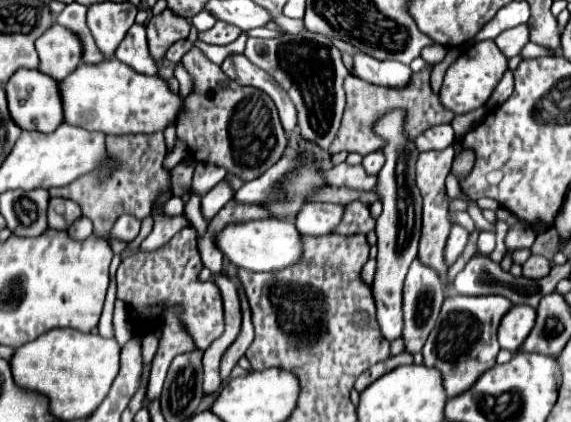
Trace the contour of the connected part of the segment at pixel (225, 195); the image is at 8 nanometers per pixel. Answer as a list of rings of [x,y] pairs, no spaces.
[[[224,179],[222,183],[218,183],[212,191],[208,191],[204,197],[202,197],[202,213],[206,219],[212,219],[232,197],[234,197],[234,189],[230,187],[228,179]]]

